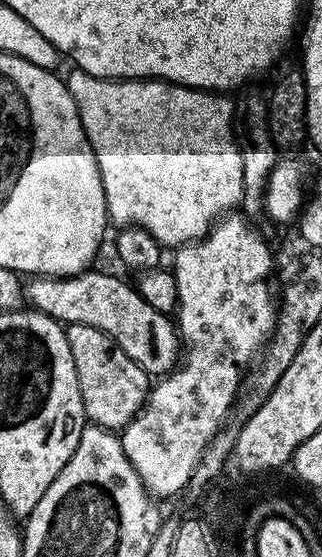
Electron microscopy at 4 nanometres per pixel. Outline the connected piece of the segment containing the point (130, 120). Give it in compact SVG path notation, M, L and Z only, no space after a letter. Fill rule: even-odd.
M79 67L73 68L73 70L73 73L66 77L66 84L78 107L80 122L96 156L98 171L102 175L102 191L106 195L108 219L113 226L137 225L150 231L150 235L154 235L154 239L161 247L168 247L168 245L179 247L187 245L189 241L199 241L200 238L207 235L209 229L220 220L222 215L231 214L239 206L244 194L242 191L242 155L237 134L234 132L234 101L231 96L221 95L216 91L189 89L187 85L173 85L170 81L109 79L90 75Z

